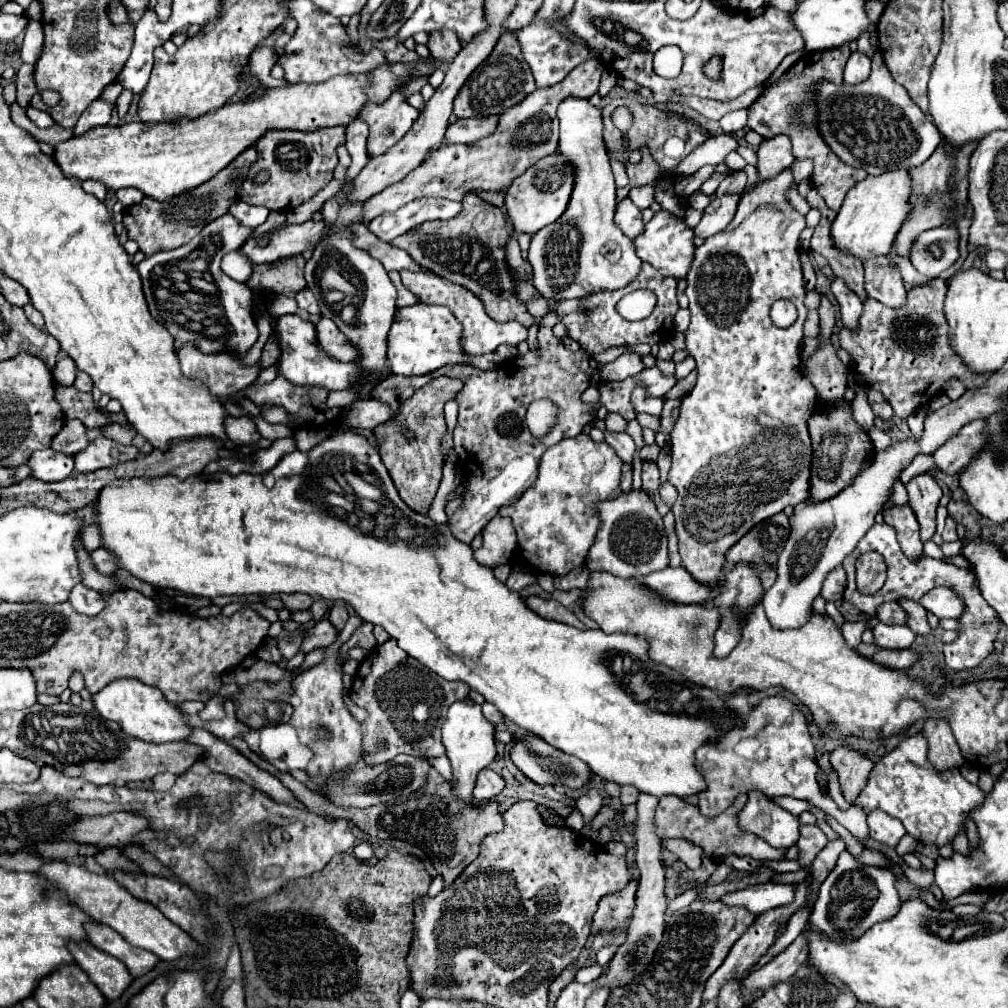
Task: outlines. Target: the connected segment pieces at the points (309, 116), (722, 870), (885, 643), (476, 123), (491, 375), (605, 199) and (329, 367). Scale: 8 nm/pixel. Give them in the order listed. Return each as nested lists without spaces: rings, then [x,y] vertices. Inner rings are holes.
[[[418,62],[414,70],[410,70],[410,66],[382,66],[366,76],[334,76],[330,78],[330,82],[318,86],[292,84],[286,88],[272,88],[262,98],[246,100],[238,104],[226,104],[218,108],[214,114],[206,114],[196,120],[182,120],[174,124],[130,122],[124,126],[96,126],[84,132],[82,136],[72,136],[70,140],[56,144],[52,158],[56,166],[60,166],[64,176],[74,176],[80,180],[98,180],[108,190],[120,190],[130,186],[154,200],[164,202],[208,182],[214,174],[218,174],[224,166],[228,166],[242,150],[252,146],[270,128],[292,128],[292,130],[308,132],[322,126],[344,126],[358,116],[358,110],[366,102],[384,102],[394,90],[394,86],[398,86],[398,78],[416,78],[422,74],[432,74],[434,68],[436,66],[426,66],[424,62]]]
[[[718,864],[718,868],[716,868],[716,872],[706,880],[706,886],[716,886],[716,884],[720,884],[720,882],[726,882],[726,878],[730,876],[734,872],[734,868],[732,866],[728,866],[728,864]]]
[[[878,624],[876,628],[872,628],[874,634],[874,644],[880,648],[888,648],[888,650],[896,650],[896,648],[908,648],[916,634],[906,626],[886,626],[886,624]]]
[[[458,118],[454,124],[448,124],[446,140],[448,142],[474,142],[478,138],[484,138],[486,134],[494,132],[494,126],[498,122],[496,118]]]
[[[550,328],[538,330],[540,350],[528,350],[526,356],[516,356],[508,360],[506,366],[494,370],[480,370],[466,364],[448,364],[432,374],[422,376],[396,376],[390,374],[374,388],[372,398],[382,398],[382,402],[392,406],[392,414],[396,414],[396,400],[410,398],[416,390],[428,384],[432,378],[448,376],[464,382],[462,390],[456,396],[458,402],[458,424],[454,428],[454,448],[466,450],[464,458],[458,458],[464,466],[464,472],[470,480],[462,506],[448,520],[452,532],[458,540],[470,544],[470,540],[484,530],[484,526],[498,514],[502,506],[510,506],[516,502],[524,490],[528,490],[537,478],[538,465],[542,454],[558,444],[564,438],[574,438],[582,432],[582,428],[592,420],[592,406],[580,400],[580,394],[592,386],[594,370],[588,364],[588,356],[584,350],[570,352],[560,344],[560,340],[552,334]],[[550,398],[558,408],[558,422],[554,430],[546,438],[534,438],[528,432],[524,422],[526,408],[532,400]]]
[[[568,96],[558,106],[560,118],[560,154],[566,162],[574,168],[574,188],[568,202],[566,212],[552,222],[550,226],[542,228],[534,234],[532,244],[528,248],[528,262],[534,268],[534,286],[542,296],[548,298],[582,298],[592,292],[600,290],[620,290],[628,286],[642,268],[642,260],[636,256],[634,242],[624,236],[624,232],[616,226],[616,184],[610,166],[610,156],[604,144],[604,124],[602,124],[602,110],[588,102],[588,98]]]
[[[284,314],[276,320],[276,340],[280,346],[280,360],[276,362],[278,366],[278,376],[290,380],[292,384],[298,386],[320,386],[326,390],[346,390],[350,388],[350,380],[358,378],[356,364],[340,364],[334,362],[334,358],[326,356],[322,350],[318,350],[316,344],[316,328],[312,322],[302,320],[298,314]]]

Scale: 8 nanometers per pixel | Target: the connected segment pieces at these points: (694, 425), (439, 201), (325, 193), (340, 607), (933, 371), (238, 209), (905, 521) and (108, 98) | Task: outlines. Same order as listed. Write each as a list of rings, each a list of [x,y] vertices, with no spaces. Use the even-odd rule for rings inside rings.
[[[790,168],[782,170],[780,174],[776,174],[770,180],[762,180],[756,182],[750,190],[746,190],[740,196],[738,202],[738,210],[734,220],[730,222],[730,226],[720,232],[710,236],[702,246],[696,248],[694,252],[694,266],[690,268],[688,274],[688,288],[686,288],[686,296],[690,300],[690,312],[692,312],[692,322],[686,330],[686,352],[696,360],[696,370],[698,370],[698,380],[696,386],[692,388],[692,392],[688,392],[682,398],[682,406],[680,406],[680,416],[670,432],[670,456],[672,456],[672,468],[668,472],[668,482],[676,486],[678,490],[678,500],[672,506],[672,512],[676,516],[676,536],[678,536],[678,546],[680,546],[680,556],[682,556],[682,568],[688,570],[694,580],[698,578],[700,584],[704,586],[716,586],[726,562],[726,554],[728,550],[738,542],[738,538],[742,538],[746,534],[746,530],[750,530],[750,526],[756,526],[758,522],[762,522],[764,518],[770,518],[778,512],[782,512],[786,506],[796,506],[804,500],[808,500],[808,478],[810,478],[810,436],[808,436],[808,428],[806,428],[806,420],[812,416],[814,406],[816,406],[816,390],[810,384],[808,378],[802,376],[800,372],[800,344],[802,344],[802,324],[806,318],[806,306],[804,306],[804,296],[806,296],[806,288],[804,288],[804,278],[802,278],[802,266],[800,266],[800,234],[806,228],[806,216],[800,214],[786,198],[788,190],[794,188],[794,174]],[[786,298],[790,302],[796,304],[798,308],[798,320],[796,324],[788,326],[788,328],[778,328],[772,320],[770,320],[770,308],[776,300]]]
[[[422,198],[416,202],[410,202],[396,212],[380,214],[374,218],[368,228],[384,242],[390,242],[392,238],[408,232],[414,226],[420,226],[426,220],[448,220],[462,212],[462,202],[446,200],[446,198]]]
[[[330,182],[330,186],[326,186],[326,190],[320,190],[314,198],[312,198],[312,202],[304,202],[302,206],[298,206],[298,208],[294,208],[294,210],[290,210],[288,212],[288,218],[286,218],[286,222],[282,224],[282,226],[286,226],[286,224],[294,224],[294,222],[298,222],[298,224],[302,224],[302,222],[306,222],[306,220],[310,220],[312,218],[312,214],[316,212],[316,210],[320,210],[320,206],[322,206],[322,202],[330,196],[330,194],[334,194],[334,190],[338,188],[338,182]]]
[[[340,600],[340,602],[334,602],[332,608],[330,608],[330,614],[328,614],[328,620],[338,628],[342,630],[346,620],[348,620],[348,610],[346,610],[346,604]]]
[[[934,278],[924,286],[914,286],[908,292],[908,302],[900,308],[884,306],[874,298],[864,300],[864,310],[856,330],[840,330],[840,346],[852,356],[856,374],[872,390],[884,394],[894,414],[906,420],[920,404],[926,406],[936,394],[942,394],[946,384],[956,378],[966,390],[980,388],[994,372],[972,372],[958,354],[950,348],[948,320],[942,310],[946,280]]]
[[[234,202],[228,210],[242,226],[248,226],[248,228],[256,228],[260,224],[264,224],[264,220],[268,218],[268,210],[264,206],[250,206],[250,204],[244,204],[244,202]]]
[[[910,504],[892,506],[882,512],[884,520],[888,524],[894,524],[898,532],[898,542],[902,546],[902,552],[908,558],[918,558],[922,554],[922,540],[920,540],[920,524],[910,508]]]
[[[112,82],[112,84],[108,84],[108,86],[104,88],[104,92],[102,92],[100,98],[102,98],[104,102],[108,102],[108,104],[116,104],[120,92],[122,92],[122,86],[120,86],[118,82]]]

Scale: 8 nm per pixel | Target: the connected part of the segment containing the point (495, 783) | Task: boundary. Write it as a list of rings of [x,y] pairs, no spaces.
[[[484,768],[480,770],[478,774],[478,780],[476,780],[476,786],[474,786],[474,792],[472,796],[478,800],[478,802],[488,802],[492,798],[496,798],[504,788],[504,780],[500,774],[496,774],[494,770],[490,768]]]

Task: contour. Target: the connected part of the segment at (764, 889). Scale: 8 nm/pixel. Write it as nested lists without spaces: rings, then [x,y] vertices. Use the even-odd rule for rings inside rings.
[[[766,882],[766,884],[756,884],[746,890],[738,890],[732,894],[726,894],[722,900],[728,906],[742,904],[750,908],[754,914],[762,914],[766,910],[790,904],[796,896],[798,884],[782,884],[782,882]]]

